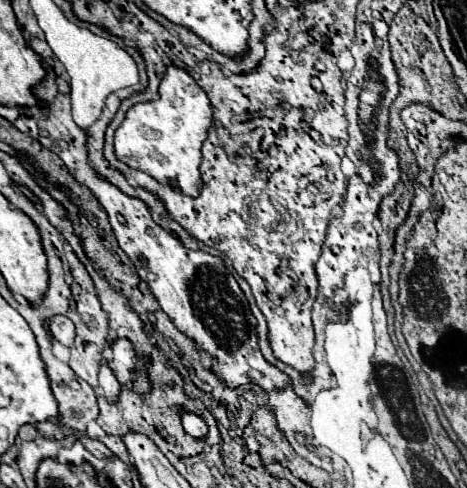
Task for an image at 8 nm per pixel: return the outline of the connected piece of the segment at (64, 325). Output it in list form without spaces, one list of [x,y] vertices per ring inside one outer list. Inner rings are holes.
[[[53,315],[53,317],[51,317],[51,323],[49,323],[49,329],[51,329],[53,337],[55,337],[61,345],[71,347],[73,339],[75,339],[75,325],[73,325],[65,315]]]

